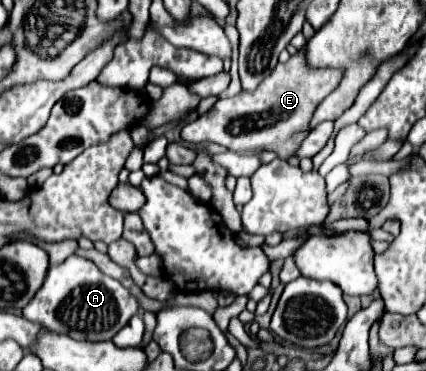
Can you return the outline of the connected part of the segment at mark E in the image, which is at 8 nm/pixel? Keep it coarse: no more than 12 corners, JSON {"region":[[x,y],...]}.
{"region":[[304,50],[218,100],[182,140],[292,156],[342,78]]}

